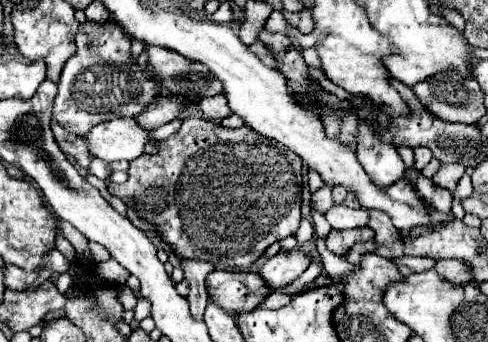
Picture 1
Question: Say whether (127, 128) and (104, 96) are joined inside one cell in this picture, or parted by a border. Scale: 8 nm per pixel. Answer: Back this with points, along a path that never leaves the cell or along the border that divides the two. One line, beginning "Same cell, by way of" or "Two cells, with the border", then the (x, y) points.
Two cells, with the border (85, 136), (92, 130), (92, 127), (95, 127), (97, 124), (105, 123), (111, 121), (112, 119), (119, 119), (122, 117), (136, 118)

